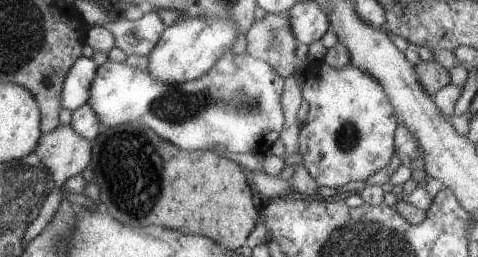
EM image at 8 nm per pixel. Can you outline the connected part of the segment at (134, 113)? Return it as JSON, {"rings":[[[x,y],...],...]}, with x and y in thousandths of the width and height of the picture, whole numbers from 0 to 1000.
{"rings":[[[473,206],[433,284],[385,327],[337,319],[310,268],[293,272],[232,233],[205,261],[184,405],[195,416],[218,498],[280,475],[308,490],[339,541],[393,588],[444,588],[490,599],[533,591],[561,603],[594,506],[596,451],[588,409],[596,307],[550,233],[521,210]]]}

